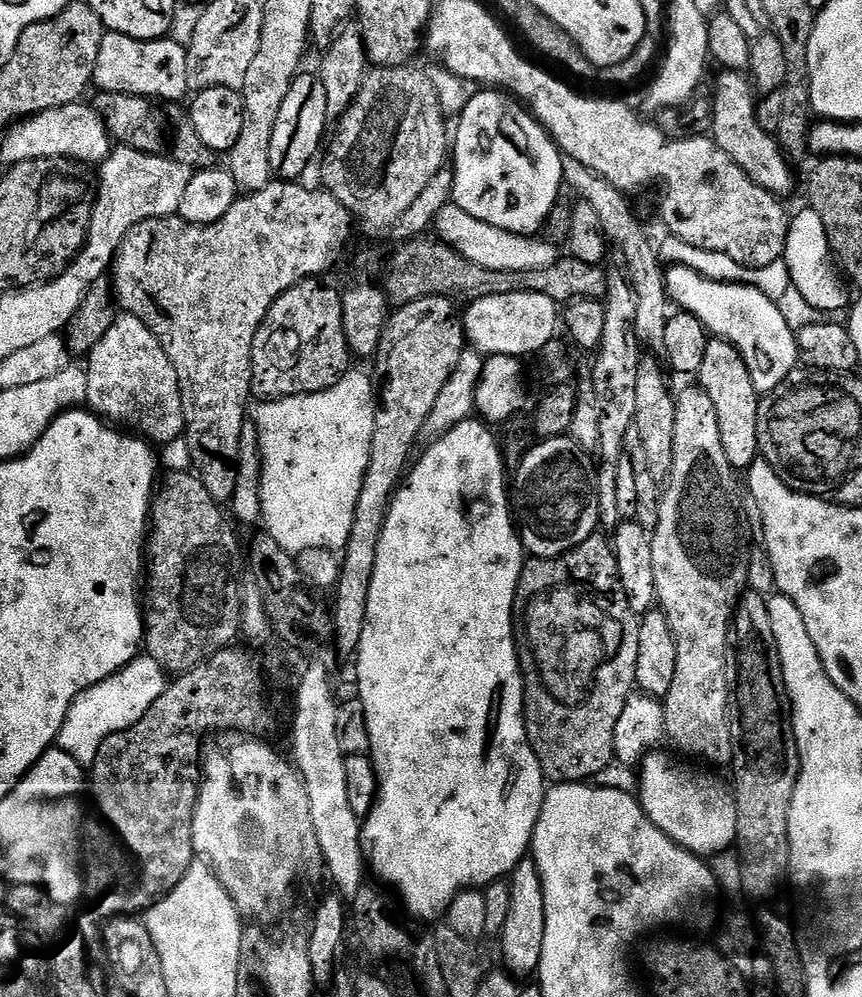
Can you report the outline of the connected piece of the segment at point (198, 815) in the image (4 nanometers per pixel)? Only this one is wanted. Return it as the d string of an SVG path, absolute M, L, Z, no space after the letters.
M224 734L217 744L212 744L203 749L202 752L202 779L200 785L200 797L196 799L194 810L194 826L192 827L192 841L196 856L206 858L216 877L222 882L222 886L230 894L230 898L236 904L241 917L255 918L260 922L268 922L271 916L280 916L284 907L291 902L292 887L299 882L300 878L307 874L311 868L321 867L322 859L318 844L318 834L315 833L313 819L310 814L310 799L307 797L307 787L303 778L287 759L283 760L268 744L263 744L263 739L249 738L244 734Z

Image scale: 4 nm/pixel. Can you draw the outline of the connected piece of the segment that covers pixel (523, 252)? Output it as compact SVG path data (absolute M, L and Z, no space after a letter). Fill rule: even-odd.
M454 202L440 211L434 232L444 243L458 250L462 258L470 258L470 262L478 262L478 266L486 266L486 270L542 270L558 258L557 245L547 239L498 230L498 226L490 226L490 222L478 222L478 218L466 214L466 210Z

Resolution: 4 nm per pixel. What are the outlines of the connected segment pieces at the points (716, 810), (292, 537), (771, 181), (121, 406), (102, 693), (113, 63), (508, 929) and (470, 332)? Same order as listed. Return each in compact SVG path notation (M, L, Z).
M653 750L644 757L639 765L640 792L638 799L644 812L658 826L658 830L665 832L676 844L682 845L687 852L692 852L701 858L712 858L721 852L729 851L736 843L738 830L738 814L736 813L736 798L731 787L728 788L716 776L711 776L708 771L700 766L684 769L675 755L667 756L661 750Z
M349 370L330 390L257 403L254 423L260 434L260 461L264 467L260 487L262 524L282 547L293 553L310 550L310 546L343 550L350 538L358 494L362 494L362 482L370 462L376 417L373 377L356 371Z
M724 70L719 74L721 76L716 80L716 96L711 97L711 139L715 140L722 150L726 150L726 154L730 154L732 161L755 184L762 186L777 198L785 198L784 196L790 195L796 188L796 176L792 173L793 165L780 151L780 142L775 135L762 130L756 120L758 96L751 79L744 72Z
M127 314L117 315L114 326L110 326L110 330L106 330L106 334L102 334L102 342L98 342L98 346L94 346L94 350L88 353L86 371L89 382L87 407L95 415L107 421L109 425L123 426L125 429L139 434L143 439L155 442L160 446L169 444L172 439L185 435L178 374L174 370L166 350L162 350L156 335L138 318Z
M141 654L131 660L122 670L115 672L110 678L90 686L70 706L64 719L64 725L58 737L58 747L70 758L74 758L81 766L90 766L94 758L98 758L98 750L110 734L126 730L158 702L158 698L170 683L165 670L154 657Z
M105 31L102 38L102 50L98 50L98 66L94 66L94 74L92 75L92 83L101 92L121 92L122 94L134 94L135 96L147 96L153 101L161 102L160 100L176 100L172 102L180 102L184 95L189 95L188 87L188 49L183 43L172 40L173 38L165 38L163 40L135 40L126 34L118 34L117 32Z
M525 858L518 862L518 866L508 880L510 886L510 911L506 918L506 926L502 926L498 937L500 956L504 959L503 967L511 975L523 978L539 973L542 962L542 942L546 942L546 898L544 897L544 883L536 861Z
M544 294L494 295L473 300L467 308L463 313L465 339L484 356L525 358L528 354L538 354L542 346L557 337L560 328L559 307Z

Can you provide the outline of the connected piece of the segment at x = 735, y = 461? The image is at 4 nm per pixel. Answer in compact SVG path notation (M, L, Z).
M719 338L709 339L706 346L706 358L702 362L698 373L699 387L706 394L710 394L710 402L714 402L714 410L718 414L718 430L722 434L722 446L726 450L726 458L730 458L733 468L746 470L758 459L760 447L758 446L758 406L761 393L754 386L750 378L750 370L742 358L742 354L727 340Z

